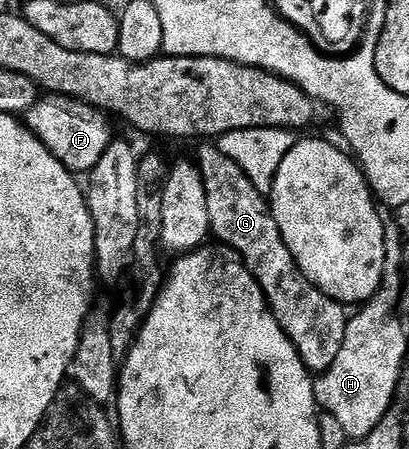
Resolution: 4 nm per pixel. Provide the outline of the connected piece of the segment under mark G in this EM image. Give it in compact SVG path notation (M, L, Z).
M217 144L203 145L206 146L196 156L196 164L207 191L208 219L213 236L218 236L225 248L234 250L257 279L270 312L296 347L306 368L315 374L323 373L332 367L336 355L340 355L340 347L346 338L347 310L342 302L333 301L321 293L298 270L294 256L280 235L280 227L270 214L267 198L250 182L246 172L228 159L228 155L221 153Z

